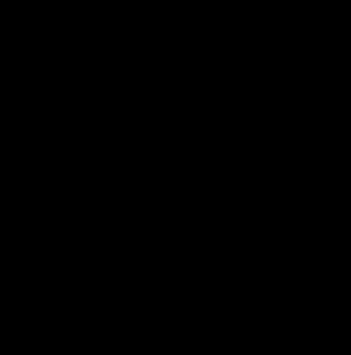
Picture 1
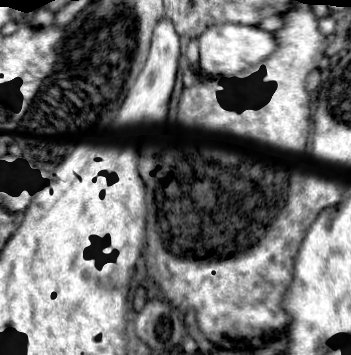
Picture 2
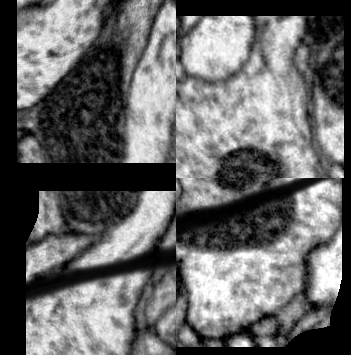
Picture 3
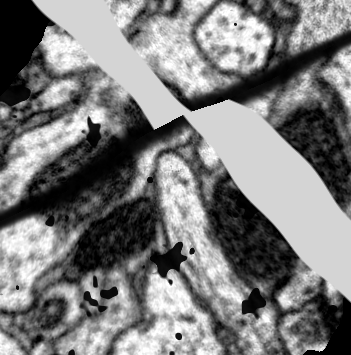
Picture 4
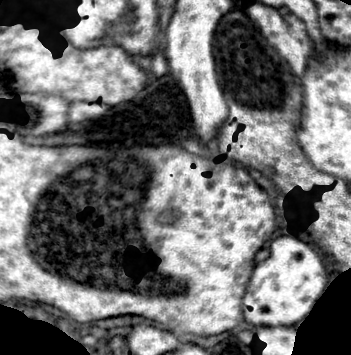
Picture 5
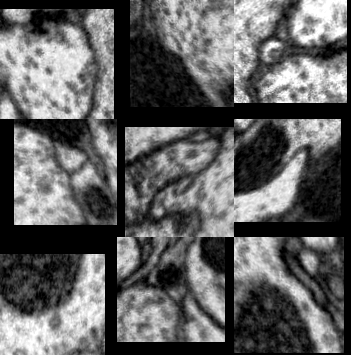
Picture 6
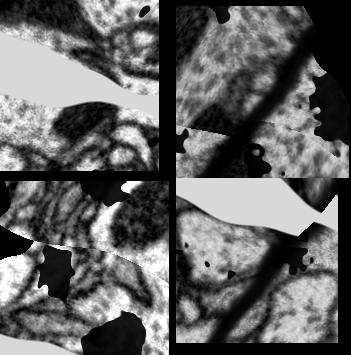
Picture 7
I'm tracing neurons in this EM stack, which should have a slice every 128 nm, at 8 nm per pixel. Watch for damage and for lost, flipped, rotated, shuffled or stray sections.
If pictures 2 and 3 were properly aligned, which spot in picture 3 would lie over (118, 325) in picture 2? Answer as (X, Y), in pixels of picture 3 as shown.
(134, 337)

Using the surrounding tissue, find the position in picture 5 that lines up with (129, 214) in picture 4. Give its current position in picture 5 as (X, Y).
(145, 121)

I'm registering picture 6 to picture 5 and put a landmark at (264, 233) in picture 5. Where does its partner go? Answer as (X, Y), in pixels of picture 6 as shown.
(302, 55)

